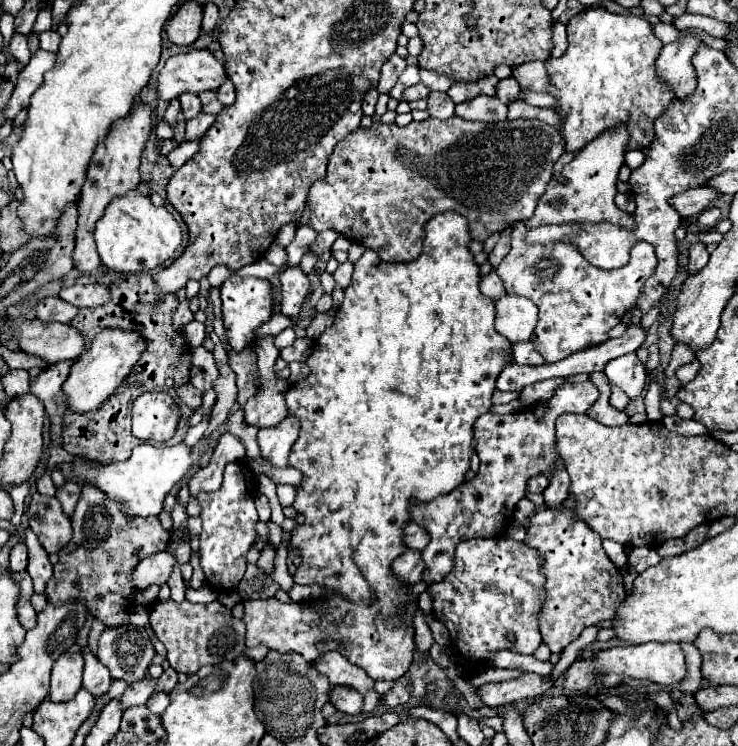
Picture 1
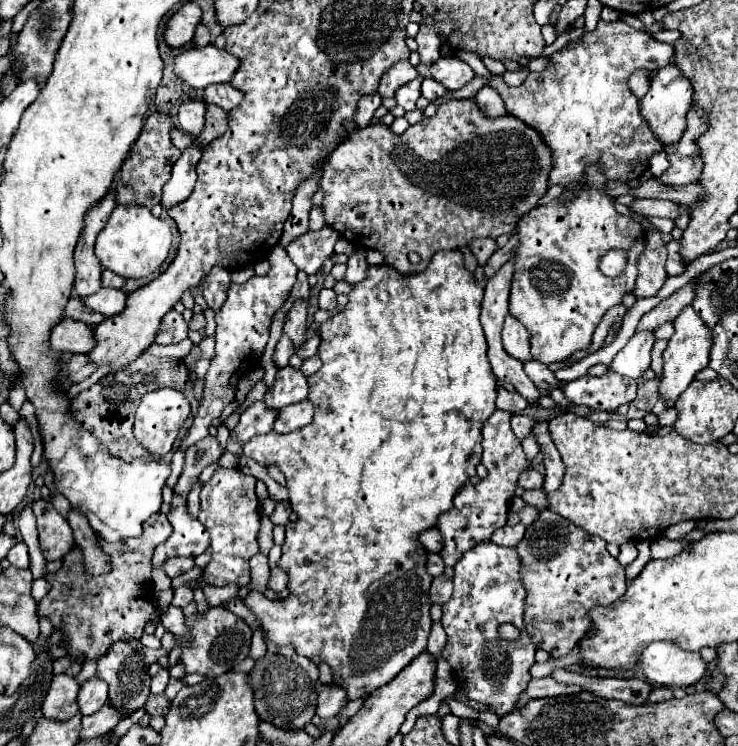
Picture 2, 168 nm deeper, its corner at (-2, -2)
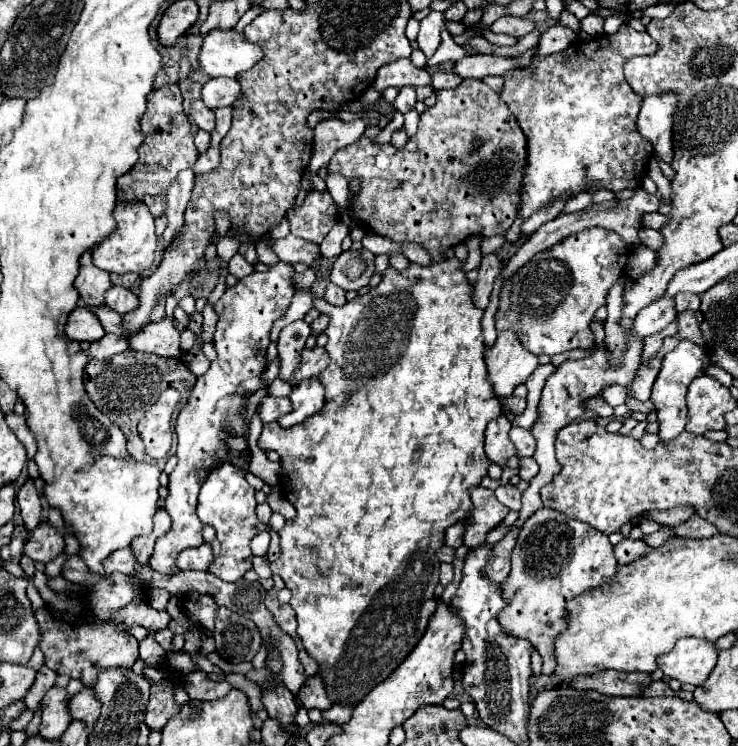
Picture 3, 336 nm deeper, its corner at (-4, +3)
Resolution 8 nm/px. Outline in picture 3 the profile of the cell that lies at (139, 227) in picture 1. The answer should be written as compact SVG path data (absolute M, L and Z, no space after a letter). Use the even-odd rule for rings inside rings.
M139 200L121 202L115 206L113 216L117 220L117 230L103 244L99 244L93 250L93 264L97 268L103 268L103 270L115 272L115 274L127 274L127 272L143 274L153 264L155 250L157 250L155 220L149 214L149 208L145 208L145 204L141 204Z

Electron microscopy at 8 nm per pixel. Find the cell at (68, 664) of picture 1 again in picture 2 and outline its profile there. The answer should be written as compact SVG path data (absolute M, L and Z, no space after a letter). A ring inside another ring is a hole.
M67 673L55 675L51 689L47 691L47 697L41 707L43 715L59 719L59 721L71 719L79 711L77 693L79 693L79 681L75 677Z

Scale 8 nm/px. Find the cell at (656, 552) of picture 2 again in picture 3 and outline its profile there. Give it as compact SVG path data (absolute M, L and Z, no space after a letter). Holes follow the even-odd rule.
M631 538L619 542L619 544L613 548L615 558L617 558L619 564L629 564L629 562L637 560L639 556L643 556L647 550L649 550L649 546L647 546L645 542L641 542L641 540L631 540Z

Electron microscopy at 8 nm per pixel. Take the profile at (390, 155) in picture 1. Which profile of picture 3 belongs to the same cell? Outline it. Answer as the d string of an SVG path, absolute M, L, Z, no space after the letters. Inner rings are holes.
M467 78L467 80L463 80L457 88L453 88L453 90L439 90L439 92L435 92L435 96L437 96L435 106L427 108L427 110L421 114L417 134L415 134L413 138L409 138L409 142L407 142L407 146L405 146L403 150L395 150L393 144L377 146L377 144L373 144L373 140L361 138L361 140L357 140L355 144L351 144L351 146L339 150L339 152L333 156L333 160L329 162L327 168L329 168L331 174L343 174L343 176L347 176L349 180L351 180L351 178L361 178L361 190L359 190L357 196L351 196L351 208L353 208L353 216L363 224L365 230L373 230L373 232L377 232L377 234L381 234L381 236L387 236L387 238L395 240L395 242L405 242L405 240L417 242L417 244L421 244L423 248L429 250L433 262L441 262L445 250L453 248L453 246L457 246L457 244L461 244L461 242L465 242L469 236L495 236L495 234L505 234L505 232L511 228L513 220L517 218L517 208L519 208L519 202L521 202L519 192L521 192L521 180L523 180L525 158L527 158L527 140L525 140L525 136L523 136L523 132L521 132L521 128L519 128L515 116L509 112L509 106L499 98L497 92L493 92L489 86L485 86L483 80ZM477 138L483 140L483 146L481 146L479 150L473 150L471 142L477 140Z

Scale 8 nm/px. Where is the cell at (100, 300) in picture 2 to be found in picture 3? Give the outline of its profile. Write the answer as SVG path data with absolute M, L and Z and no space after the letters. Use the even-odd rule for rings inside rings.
M113 286L105 294L105 304L119 314L127 314L127 312L133 312L133 308L137 308L139 300L131 290L127 290L123 286Z

